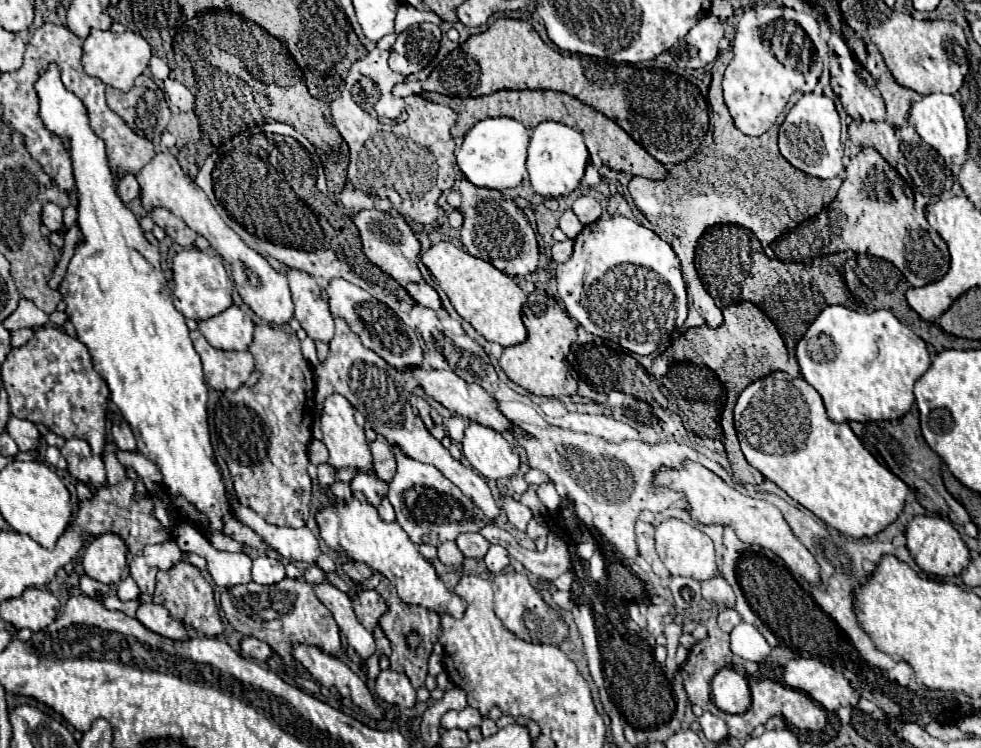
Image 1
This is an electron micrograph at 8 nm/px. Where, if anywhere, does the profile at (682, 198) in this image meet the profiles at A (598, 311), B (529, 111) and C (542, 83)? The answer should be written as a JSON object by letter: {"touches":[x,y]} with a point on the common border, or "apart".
{"A":{"touches":[676,257]},"B":{"touches":[652,179]},"C":{"touches":[689,157]}}

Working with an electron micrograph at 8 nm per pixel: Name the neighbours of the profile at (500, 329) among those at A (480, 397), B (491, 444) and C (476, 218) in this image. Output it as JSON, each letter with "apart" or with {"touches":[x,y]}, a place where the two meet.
{"A":"apart","B":"apart","C":{"touches":[489,262]}}

